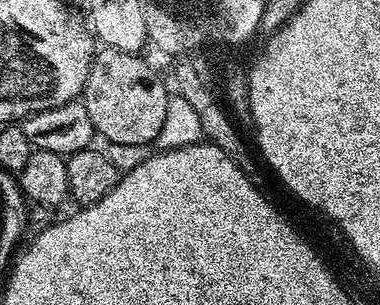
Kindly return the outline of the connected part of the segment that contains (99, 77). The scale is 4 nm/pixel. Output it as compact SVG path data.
M101 47L92 57L82 102L86 106L86 114L90 114L90 122L94 122L97 133L101 137L104 135L108 144L148 146L163 128L165 131L170 120L170 88L162 79L161 73L151 69L143 55L123 52L117 48Z

